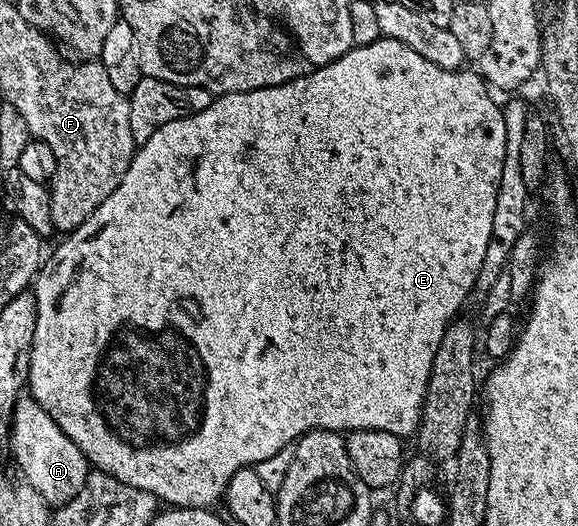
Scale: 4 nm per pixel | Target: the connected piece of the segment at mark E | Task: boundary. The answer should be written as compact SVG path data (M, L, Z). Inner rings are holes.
M381 37L381 38L379 38L379 39L378 39L378 40L377 40L377 41L373 41L373 42L372 42L372 43L370 43L370 44L369 44L369 45L361 45L361 46L360 46L360 47L356 47L356 46L352 46L352 48L351 48L351 50L350 50L350 51L347 51L347 52L345 52L345 54L344 54L344 55L342 55L342 57L341 57L341 58L340 58L340 59L334 59L334 60L333 60L333 62L331 62L331 63L324 63L324 64L322 64L322 66L320 66L320 67L319 67L319 68L318 68L318 69L315 69L315 70L312 70L312 71L311 71L311 72L310 72L310 74L306 74L306 75L302 75L302 77L300 77L300 79L294 79L294 80L293 80L293 81L289 81L289 82L288 82L288 83L282 83L282 84L281 84L281 85L277 85L277 86L276 86L276 87L262 87L262 88L261 88L261 89L253 89L253 90L252 90L252 91L238 91L238 92L237 92L237 93L229 93L229 94L228 94L228 95L217 95L217 96L214 96L214 98L212 98L212 100L211 100L211 104L210 104L210 105L209 105L209 109L201 109L201 113L193 113L193 114L192 114L192 115L190 115L190 116L189 116L189 117L181 117L181 118L180 118L180 119L178 119L178 120L177 120L177 121L169 121L169 125L161 125L161 129L159 129L159 130L158 130L158 131L157 131L157 133L155 133L155 134L154 134L154 135L153 135L153 137L149 137L149 141L145 141L145 142L144 142L144 143L142 143L142 144L141 144L141 146L140 146L140 147L139 147L139 148L138 148L138 150L136 150L136 152L135 152L135 156L133 156L133 157L132 157L132 158L131 158L131 165L130 165L130 167L129 167L129 169L128 169L128 170L127 170L127 172L126 172L126 173L125 173L125 177L121 177L121 185L119 185L119 186L118 186L118 187L117 187L117 189L115 189L115 190L114 190L114 191L113 191L113 193L109 193L109 197L105 197L105 201L101 201L101 205L97 205L97 209L93 209L93 213L89 213L89 217L85 217L85 221L84 221L84 222L83 222L83 223L82 223L82 225L80 225L80 227L77 227L77 228L75 228L75 230L74 230L74 231L72 231L72 232L70 232L70 234L68 234L68 235L67 235L67 236L66 236L66 238L64 238L64 239L67 239L67 240L65 240L65 241L64 241L64 243L63 243L63 245L62 245L62 246L61 246L61 247L59 247L59 248L57 248L57 249L56 249L56 251L55 251L55 252L53 252L53 253L52 253L52 255L51 255L51 260L49 260L49 261L48 261L48 263L47 263L47 260L46 260L46 262L44 262L44 263L43 263L43 264L42 264L42 267L41 267L41 270L40 270L40 272L39 272L39 274L38 274L38 276L37 276L37 278L36 278L36 279L35 279L35 280L34 280L34 283L33 283L33 294L34 294L34 296L35 296L35 300L36 300L36 301L37 301L37 329L33 329L33 349L32 349L32 350L31 350L31 364L30 364L30 365L29 365L29 373L28 373L28 374L27 374L27 383L28 383L28 384L29 384L29 389L30 389L30 387L31 387L31 391L29 391L29 393L30 393L30 396L31 396L31 397L32 397L32 398L34 398L34 399L36 399L36 400L38 400L38 402L39 402L39 403L40 403L40 405L41 405L41 406L43 406L43 408L44 408L44 409L45 409L45 411L46 411L46 412L47 412L47 413L49 413L49 414L50 414L50 415L54 415L54 416L55 416L55 420L56 420L56 421L57 421L57 425L58 425L58 426L59 426L59 427L60 427L60 428L61 428L61 430L63 430L63 432L64 432L64 433L65 433L65 435L66 435L66 436L67 436L67 437L69 437L69 441L73 441L73 442L74 442L74 443L76 443L76 445L78 445L78 446L79 446L79 448L80 448L80 449L81 449L81 453L82 453L82 454L83 454L83 456L85 456L85 458L87 458L87 462L88 462L88 464L90 464L90 466L91 466L91 467L92 467L92 468L95 468L95 467L97 467L97 468L95 468L95 469L96 469L96 470L97 470L97 471L98 471L98 472L101 472L101 473L102 473L102 474L104 474L104 475L112 475L112 476L113 476L113 477L117 477L117 481L125 481L125 485L133 485L133 489L141 489L141 490L142 490L142 491L144 491L144 492L145 492L145 493L153 493L153 494L154 494L154 495L156 495L156 497L158 497L158 498L159 498L159 500L161 500L161 501L162 501L162 502L163 502L163 503L164 503L164 504L167 504L167 505L174 505L174 506L175 506L175 507L203 507L203 506L204 506L204 505L207 505L207 504L210 504L210 503L207 503L207 502L209 502L209 501L210 501L210 500L211 500L211 499L212 499L212 498L213 498L213 497L214 497L214 496L215 496L215 495L216 495L216 494L217 494L217 493L218 493L218 492L219 492L219 494L220 494L220 493L221 493L221 492L222 492L222 491L223 491L223 490L224 490L224 487L225 487L225 486L226 486L226 483L227 483L227 482L228 482L228 480L230 480L230 479L231 479L231 477L232 477L232 475L233 475L233 473L237 473L237 472L238 472L238 471L239 471L239 469L240 469L240 467L254 467L254 466L255 466L255 464L256 464L256 463L260 463L260 462L261 462L261 461L265 461L265 457L273 457L273 453L277 453L277 452L278 452L278 451L280 451L280 450L281 450L281 449L285 449L285 448L286 448L286 447L291 447L291 446L292 446L292 444L294 444L294 443L295 443L295 442L296 442L296 440L298 440L298 439L299 439L299 438L300 438L300 436L302 436L302 435L304 435L304 434L305 434L305 433L306 433L306 431L312 431L312 430L313 430L313 429L314 429L314 428L320 428L320 429L323 429L323 430L329 430L329 431L338 431L338 432L340 432L340 433L346 433L346 432L348 432L348 431L360 431L360 430L361 430L361 429L377 429L377 430L378 430L378 431L388 431L388 432L389 432L389 433L393 433L393 434L394 434L394 435L398 435L398 436L400 436L400 437L408 437L408 436L407 436L407 435L411 435L411 436L414 436L414 435L415 435L415 434L416 434L416 432L418 432L418 430L419 430L419 417L420 417L420 415L422 415L422 414L423 414L423 398L424 398L424 397L425 397L425 393L426 393L426 392L427 392L427 386L428 386L428 385L429 385L429 379L430 379L430 371L431 371L431 370L432 370L432 369L433 369L433 359L434 359L434 357L435 357L435 356L436 356L436 354L437 354L437 349L438 349L438 346L439 346L439 345L441 345L441 339L442 339L442 334L443 334L443 333L445 333L445 331L446 331L446 327L447 327L447 326L449 326L449 324L450 324L450 323L451 323L451 321L452 321L452 320L453 320L453 319L455 319L455 318L456 318L456 316L458 316L458 315L459 315L459 314L460 314L460 312L462 312L462 311L463 311L463 310L461 310L461 309L462 309L462 307L463 307L463 302L465 302L465 301L466 301L466 299L467 299L467 294L469 294L469 293L470 293L470 291L471 291L471 290L473 290L473 289L474 289L474 287L475 287L475 282L477 282L477 281L478 281L478 282L480 282L480 279L481 279L481 272L482 272L482 269L483 269L483 262L484 262L484 261L485 261L485 249L489 249L489 237L490 237L490 236L491 236L491 234L492 234L492 233L493 233L493 208L494 208L494 207L496 207L496 206L497 206L497 189L498 189L498 188L499 188L499 186L500 186L500 185L501 185L501 173L502 173L502 172L503 172L503 170L504 170L504 169L505 169L505 161L506 161L506 160L507 160L507 122L506 122L506 121L505 121L505 117L504 117L504 116L503 116L503 108L502 108L502 106L500 106L500 104L499 104L499 103L498 103L498 102L497 102L497 103L496 103L496 104L495 104L495 99L494 99L494 97L493 97L493 96L495 96L495 95L494 95L494 94L493 94L493 91L492 91L492 88L491 88L491 87L490 87L490 86L489 86L489 84L488 84L488 82L487 82L487 80L485 80L485 78L484 78L484 77L483 77L483 75L481 75L481 74L480 74L480 72L479 72L479 71L478 71L478 70L475 70L475 69L473 69L473 71L467 71L467 70L468 70L468 69L456 69L456 70L453 70L453 71L450 71L450 70L449 70L449 69L445 69L445 68L444 68L444 67L442 67L442 66L441 66L441 65L433 65L433 61L429 61L429 60L428 60L428 59L426 59L426 58L425 58L425 57L421 57L421 53L417 53L417 49L409 49L409 45L405 45L405 44L404 44L404 43L402 43L402 42L401 42L401 41L393 41L393 40L392 40L392 39L389 39L389 38L386 38L386 37Z

